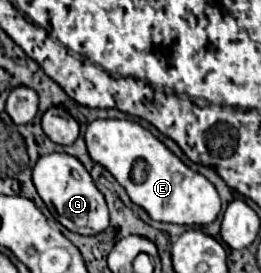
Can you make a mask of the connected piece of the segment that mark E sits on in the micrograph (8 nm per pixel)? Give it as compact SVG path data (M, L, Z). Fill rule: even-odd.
M97 119L87 125L85 143L89 157L97 165L105 167L127 191L129 199L145 209L153 221L203 227L217 219L221 211L221 199L213 183L209 183L197 171L191 171L139 123L129 119Z

